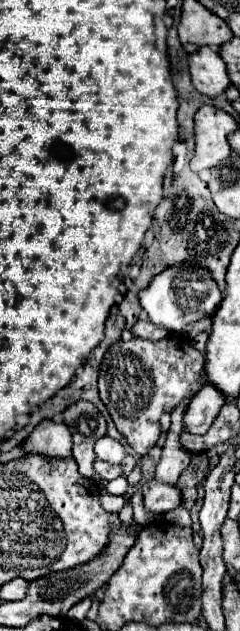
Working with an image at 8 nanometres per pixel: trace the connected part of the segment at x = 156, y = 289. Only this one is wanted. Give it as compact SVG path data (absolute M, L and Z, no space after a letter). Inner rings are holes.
M177 264L167 268L157 278L153 278L153 282L145 290L139 292L139 302L149 320L177 334L187 324L193 324L205 316L213 316L221 298L223 296L209 272L205 272L205 268L193 268L193 264Z

